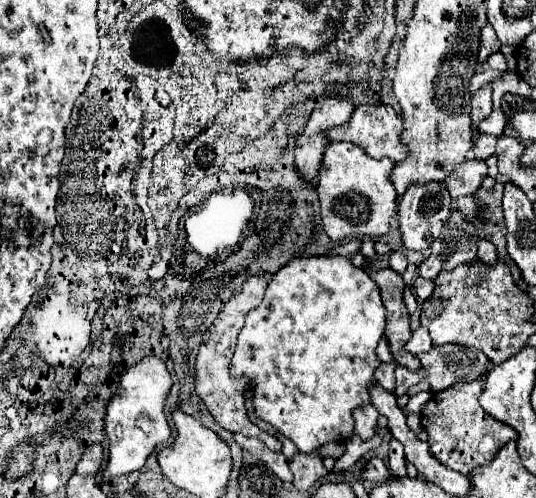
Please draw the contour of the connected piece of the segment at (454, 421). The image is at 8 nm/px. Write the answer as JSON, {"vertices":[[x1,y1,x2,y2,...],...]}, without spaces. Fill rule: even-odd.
{"vertices":[[484,377,472,381,472,383,456,383,440,393,434,393,430,401,422,409,422,427,426,427,430,439,430,451,434,457,464,475,468,475,474,467,486,465,494,459,496,451,502,449,508,441,516,441,518,433,500,421,496,421,492,415,488,415,480,407,480,393,484,389]]}

